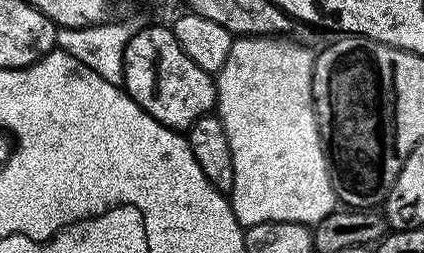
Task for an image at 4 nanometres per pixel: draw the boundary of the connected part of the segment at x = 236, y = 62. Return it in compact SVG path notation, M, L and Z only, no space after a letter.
M243 36L234 39L231 54L227 54L227 62L223 62L220 72L216 73L217 86L216 115L220 116L227 138L231 142L231 158L235 162L235 182L231 193L233 213L242 229L250 228L263 222L295 222L310 226L319 223L327 214L331 214L339 204L333 192L333 179L329 176L329 161L325 145L321 139L321 132L317 129L317 115L313 109L313 61L314 53L308 52L301 44L296 44L293 38L279 36Z

